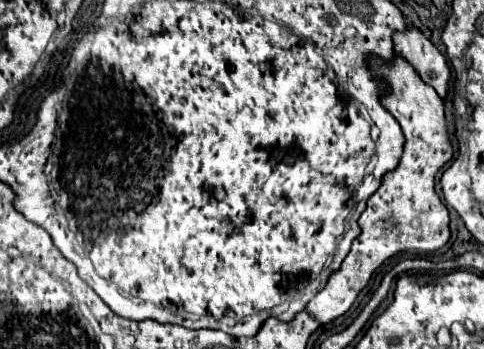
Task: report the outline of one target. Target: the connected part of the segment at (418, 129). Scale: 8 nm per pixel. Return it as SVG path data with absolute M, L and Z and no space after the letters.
M394 52L392 60L370 56L368 66L374 78L386 84L386 90L380 94L380 104L396 118L406 142L398 166L382 176L378 190L368 198L368 206L358 218L362 232L352 242L352 250L342 266L330 274L326 286L306 306L306 312L322 324L342 316L352 306L358 292L368 284L372 272L386 258L408 250L434 252L450 240L448 210L434 190L438 170L452 158L442 98L420 78L408 60L400 58L398 52Z

